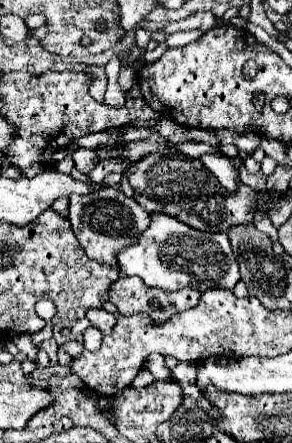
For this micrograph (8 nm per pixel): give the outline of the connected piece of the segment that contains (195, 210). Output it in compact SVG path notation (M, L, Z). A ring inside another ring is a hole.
M174 149L164 151L164 153L154 153L138 163L130 165L126 169L128 183L136 191L138 203L150 213L162 211L168 213L170 217L190 225L192 229L198 231L228 231L234 225L244 225L252 223L254 211L252 211L252 195L236 191L234 197L232 193L226 193L220 183L216 183L216 177L200 163L200 159L192 159L186 155L176 153Z

